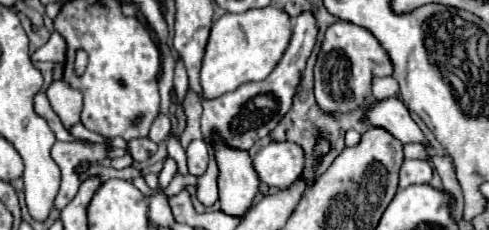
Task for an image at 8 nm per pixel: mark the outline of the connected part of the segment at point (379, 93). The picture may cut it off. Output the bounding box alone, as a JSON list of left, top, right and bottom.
[372,77,398,99]

